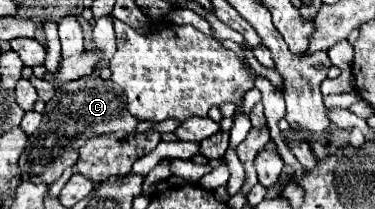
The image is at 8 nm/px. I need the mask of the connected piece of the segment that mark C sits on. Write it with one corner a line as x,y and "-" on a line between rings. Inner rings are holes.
96,74
72,80
56,90
54,98
46,102
46,110
42,114
42,124
38,132
28,138
26,150
20,156
22,178
32,182
48,182
52,184
62,176
66,168
72,168
78,160
78,152
86,140
110,134
110,132
134,132
138,120
130,116
126,110
126,98
122,88
116,88
112,80
102,80

